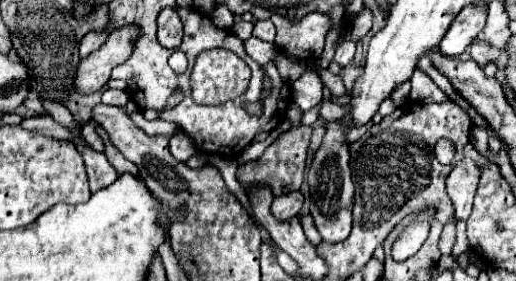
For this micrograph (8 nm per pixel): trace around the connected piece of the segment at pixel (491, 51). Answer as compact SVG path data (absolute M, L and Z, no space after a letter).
M477 41L472 44L471 58L475 60L481 67L489 62L496 62L500 56L500 50L490 46L483 41Z

